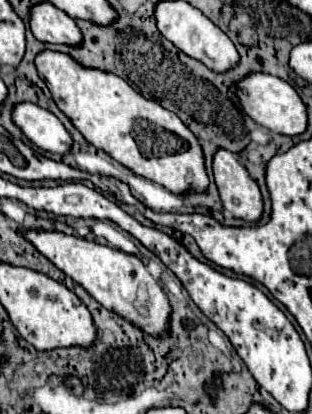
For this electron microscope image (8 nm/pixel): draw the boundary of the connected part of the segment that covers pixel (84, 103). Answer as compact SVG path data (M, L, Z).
M44 49L36 55L34 65L38 75L44 77L58 109L96 149L106 151L136 175L150 179L172 193L184 193L188 189L204 191L208 187L202 149L176 113L160 107L156 101L144 99L118 75L84 67L68 53Z

